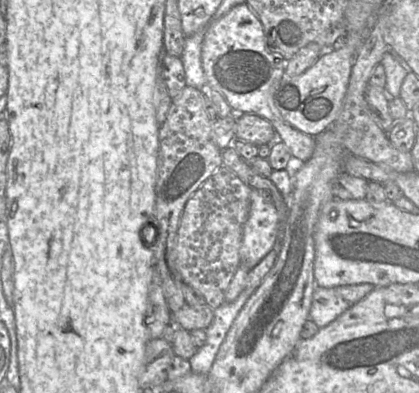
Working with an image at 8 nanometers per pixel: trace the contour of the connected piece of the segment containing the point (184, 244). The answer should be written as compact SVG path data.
M222 165L187 200L180 218L175 246L175 269L182 282L200 292L213 310L225 301L226 291L240 265L239 250L243 227L249 216L251 190L232 170Z

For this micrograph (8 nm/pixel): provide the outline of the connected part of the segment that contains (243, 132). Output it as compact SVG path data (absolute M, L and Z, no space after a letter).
M238 114L235 137L256 146L267 145L278 136L273 125L256 114Z

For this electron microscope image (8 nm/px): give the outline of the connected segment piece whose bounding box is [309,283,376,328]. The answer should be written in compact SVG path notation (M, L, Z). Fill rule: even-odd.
M369 283L344 285L332 288L316 286L309 318L319 328L325 327L347 309L368 295L376 286Z

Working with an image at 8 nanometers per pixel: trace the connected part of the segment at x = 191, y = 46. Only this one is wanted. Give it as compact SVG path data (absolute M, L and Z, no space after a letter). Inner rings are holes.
M206 27L200 29L193 35L186 37L181 55L186 85L201 89L206 83L202 67L201 48Z

